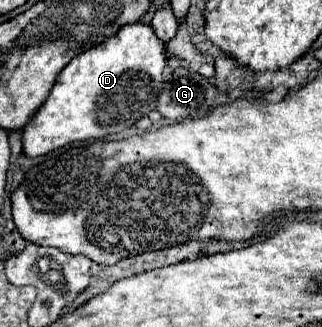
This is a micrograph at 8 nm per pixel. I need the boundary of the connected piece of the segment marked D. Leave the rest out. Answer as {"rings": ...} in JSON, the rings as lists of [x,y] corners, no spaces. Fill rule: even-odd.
{"rings":[[[142,22],[122,26],[112,38],[74,56],[58,74],[46,102],[22,128],[24,154],[28,158],[44,156],[66,144],[106,138],[134,126],[156,108],[164,66],[164,44],[152,26]]]}

